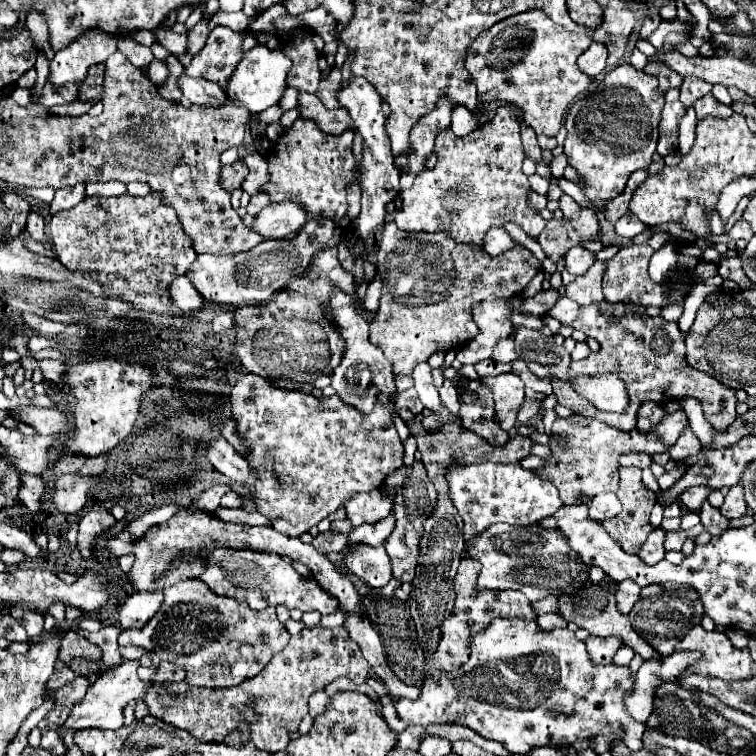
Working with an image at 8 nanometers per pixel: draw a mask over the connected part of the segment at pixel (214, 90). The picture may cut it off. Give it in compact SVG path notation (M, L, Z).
M181 75L179 85L181 85L183 95L185 95L191 103L197 103L197 105L203 105L203 107L207 107L207 105L211 105L211 107L221 107L221 105L225 105L225 101L227 101L225 89L221 89L219 85L213 85L211 81L193 79L193 77Z

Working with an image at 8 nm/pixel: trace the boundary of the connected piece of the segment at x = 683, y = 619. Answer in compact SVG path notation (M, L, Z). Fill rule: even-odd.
M651 585L643 587L639 593L637 605L629 613L633 629L645 637L647 641L657 641L661 647L661 655L671 655L675 653L677 641L689 633L693 625L699 625L703 619L703 605L699 599L699 593L693 587L685 585Z

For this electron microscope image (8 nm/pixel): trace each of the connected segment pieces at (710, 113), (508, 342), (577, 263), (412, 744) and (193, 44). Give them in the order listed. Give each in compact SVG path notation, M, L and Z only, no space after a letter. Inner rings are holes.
M705 95L695 103L695 113L697 113L697 119L705 119L705 117L721 117L721 119L725 119L725 117L733 115L733 109L719 103L713 95Z
M511 333L507 339L497 341L497 345L493 347L493 359L501 361L501 363L511 363L517 359L515 353L515 333Z
M573 247L567 255L565 255L565 267L569 273L573 275L583 275L589 267L593 265L593 253L583 249L583 247Z
M407 727L403 733L399 733L399 735L397 735L397 745L399 745L401 749L417 751L417 749L419 749L421 739L423 739L423 737L427 737L427 735L425 735L425 731L427 731L427 729L429 729L429 727Z
M201 19L187 35L189 35L189 45L187 45L187 53L191 53L191 55L197 55L201 49L203 49L203 45L205 45L205 39L207 39L207 33L209 33L209 29L207 29L207 25L209 25L209 21L207 19Z

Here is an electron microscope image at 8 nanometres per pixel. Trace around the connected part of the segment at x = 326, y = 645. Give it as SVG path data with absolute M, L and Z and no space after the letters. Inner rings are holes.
M345 627L309 629L291 637L287 647L277 653L259 675L245 679L233 689L197 689L183 681L169 681L155 683L143 699L149 705L151 715L191 733L203 743L221 743L241 721L251 721L255 747L259 751L277 753L287 747L289 733L297 731L303 715L307 715L309 695L321 691L341 675L357 685L367 681L369 663L363 659L359 645L349 639Z

